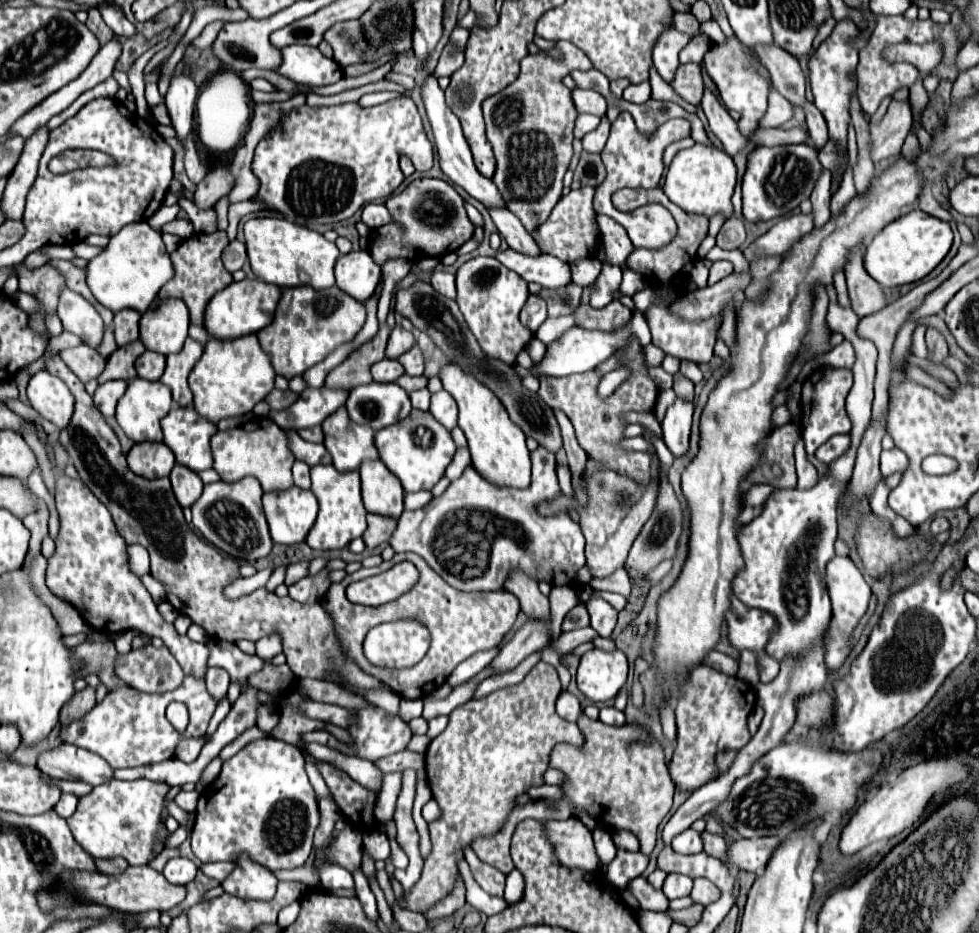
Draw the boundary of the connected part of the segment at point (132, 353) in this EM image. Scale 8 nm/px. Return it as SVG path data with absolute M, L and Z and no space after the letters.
M133 341L125 347L119 347L109 359L105 371L97 377L99 383L111 381L111 379L133 379L137 377L135 373L135 359L145 351L141 341Z

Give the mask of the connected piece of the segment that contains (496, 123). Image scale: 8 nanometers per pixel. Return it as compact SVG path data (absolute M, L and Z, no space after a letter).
M559 41L557 47L563 51L563 61L555 61L549 55L527 55L521 61L521 73L519 77L507 85L507 89L491 95L483 101L483 115L487 125L487 139L493 147L497 169L493 175L493 183L497 189L501 189L501 197L505 197L507 207L521 219L523 227L531 233L537 229L551 213L555 203L561 197L563 191L563 175L569 169L571 157L573 157L573 125L577 119L575 105L571 101L571 91L563 85L563 77L573 70L587 71L593 69L593 65L585 53L577 47L573 47L569 41Z

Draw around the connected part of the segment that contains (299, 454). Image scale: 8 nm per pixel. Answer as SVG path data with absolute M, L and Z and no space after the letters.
M289 431L289 443L291 443L291 451L293 451L293 455L299 459L299 461L303 461L303 463L307 463L307 465L319 465L319 463L323 463L323 465L329 465L331 463L331 455L329 455L329 451L325 449L325 445L317 445L317 443L307 443L307 441L303 441L299 435L297 435L297 431Z

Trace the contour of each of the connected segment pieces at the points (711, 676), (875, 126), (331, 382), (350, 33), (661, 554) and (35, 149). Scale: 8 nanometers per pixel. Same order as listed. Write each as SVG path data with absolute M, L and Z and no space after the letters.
M709 665L697 667L685 687L675 707L677 717L677 747L671 759L671 779L683 791L695 791L705 785L715 773L715 753L723 749L745 747L751 739L747 731L747 717L753 711L757 697L755 689L741 681L721 673Z
M891 101L885 117L879 123L869 123L873 163L899 155L909 129L911 129L909 103Z
M387 325L379 327L377 335L367 341L361 349L353 351L339 367L335 367L327 379L325 379L325 387L329 389L353 389L355 385L367 385L373 381L373 377L367 377L367 369L381 361L385 357L385 345L387 345L387 337L389 337L389 329Z
M357 19L333 25L323 39L333 47L333 57L341 67L347 67L349 63L365 61L361 55L361 47L365 45L365 39L361 33L361 23Z
M661 473L661 487L659 487L659 497L657 497L657 507L651 515L651 519L645 523L645 527L641 529L639 537L641 541L635 541L629 555L627 555L627 561L625 561L625 569L635 569L643 575L651 573L661 561L665 559L673 559L675 555L675 549L677 549L677 539L681 535L681 521L683 521L683 511L681 511L681 505L665 477L665 473Z
M41 127L25 143L19 163L11 171L3 199L1 199L1 211L5 213L5 219L21 221L23 209L25 209L25 195L37 177L37 163L39 163L41 153L47 145L47 139L49 139L49 131L45 127Z

